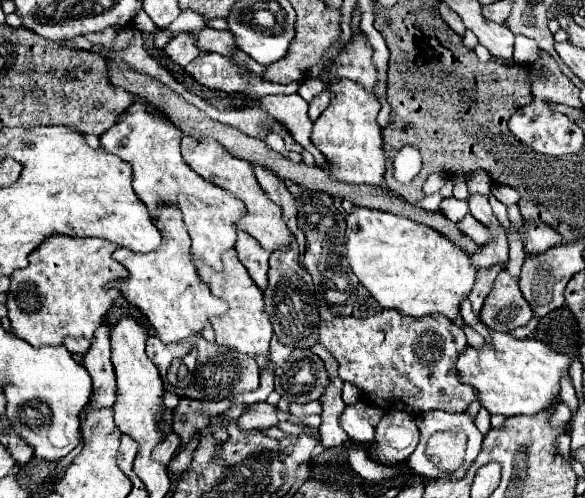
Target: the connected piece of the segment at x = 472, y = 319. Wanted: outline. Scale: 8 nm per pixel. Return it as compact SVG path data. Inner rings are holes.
M467 298L463 299L461 302L460 314L463 320L469 326L471 326L473 329L475 329L485 338L486 342L491 342L491 336L487 326L485 326L484 323L480 323L480 322L483 322L481 318L477 320L477 317L475 317L475 314L471 309L471 304Z

